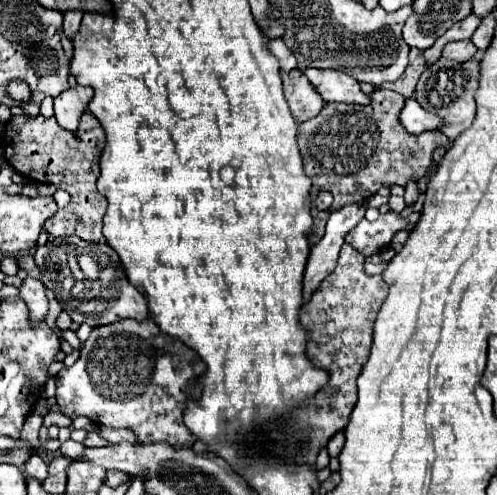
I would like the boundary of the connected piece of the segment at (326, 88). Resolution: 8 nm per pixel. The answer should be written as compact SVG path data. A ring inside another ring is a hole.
M303 67L303 73L317 87L317 91L321 93L321 97L325 101L357 103L357 105L367 105L369 103L369 95L361 89L359 81L351 75L347 75L345 71Z

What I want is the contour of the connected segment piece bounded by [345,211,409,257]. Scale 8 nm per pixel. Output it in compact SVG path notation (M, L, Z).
M387 211L387 213L381 213L379 219L373 223L363 219L357 227L353 227L345 235L345 241L351 247L355 247L359 253L369 257L369 255L375 255L375 253L383 251L385 247L389 247L395 233L405 229L407 225L409 225L409 221L405 217L401 217L395 211Z

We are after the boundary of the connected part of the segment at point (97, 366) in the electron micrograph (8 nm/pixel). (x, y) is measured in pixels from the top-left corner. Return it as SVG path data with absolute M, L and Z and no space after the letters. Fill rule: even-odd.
M119 319L95 327L75 365L55 375L55 399L61 413L71 419L85 415L99 425L131 429L143 443L165 441L175 449L183 449L197 441L183 423L187 383L203 371L205 365L195 351L167 339L155 321Z

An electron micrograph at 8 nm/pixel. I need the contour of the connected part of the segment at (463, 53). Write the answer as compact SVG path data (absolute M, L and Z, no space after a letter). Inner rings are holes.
M451 41L447 47L443 47L443 57L453 61L469 61L477 53L477 47L471 41Z

